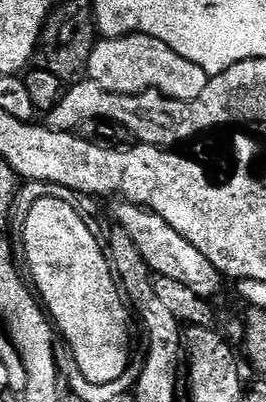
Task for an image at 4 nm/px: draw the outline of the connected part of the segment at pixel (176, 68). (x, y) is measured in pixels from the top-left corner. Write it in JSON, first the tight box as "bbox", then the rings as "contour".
{"bbox":[87,35,210,101],"contour":[[[130,35],[98,40],[91,51],[87,77],[88,80],[99,83],[99,87],[119,95],[152,91],[171,99],[190,101],[203,95],[203,87],[207,87],[210,74],[205,73],[203,67],[191,63],[191,59],[171,51],[171,47],[167,47],[167,43],[159,39]]]}

